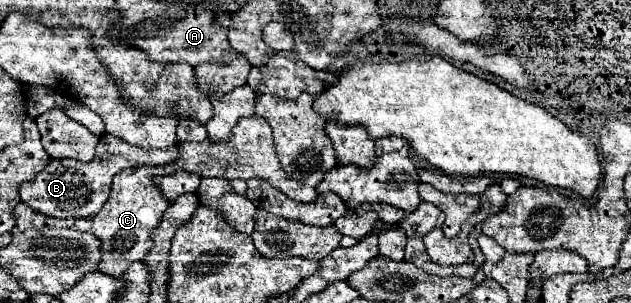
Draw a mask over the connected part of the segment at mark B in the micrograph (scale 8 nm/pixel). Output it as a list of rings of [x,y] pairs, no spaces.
[[[103,135],[91,161],[83,163],[75,159],[51,159],[33,181],[27,181],[19,187],[19,197],[23,203],[51,217],[91,217],[105,205],[111,191],[111,179],[117,171],[139,165],[165,165],[173,163],[173,159],[177,159],[177,147],[171,147],[171,151],[141,151],[141,147],[133,147],[119,137]]]

